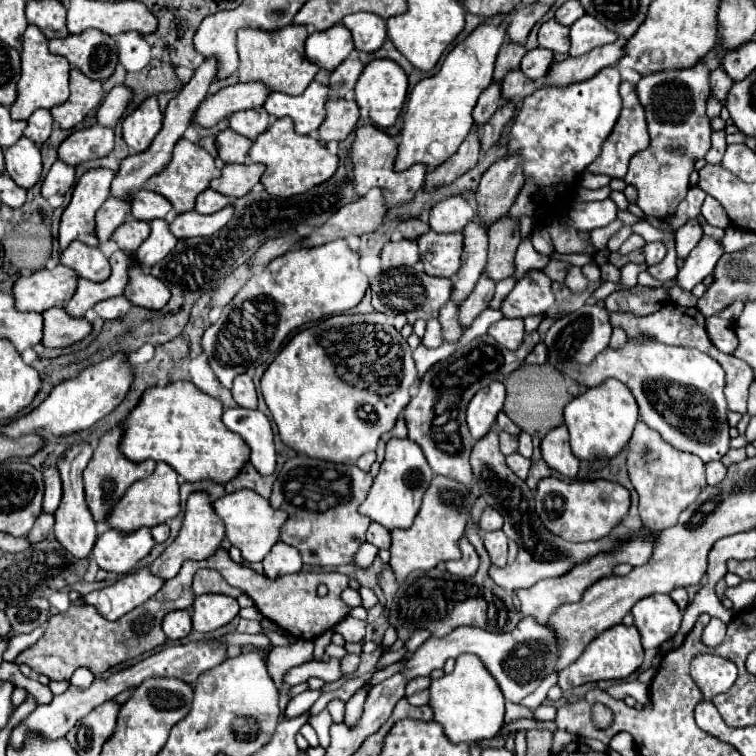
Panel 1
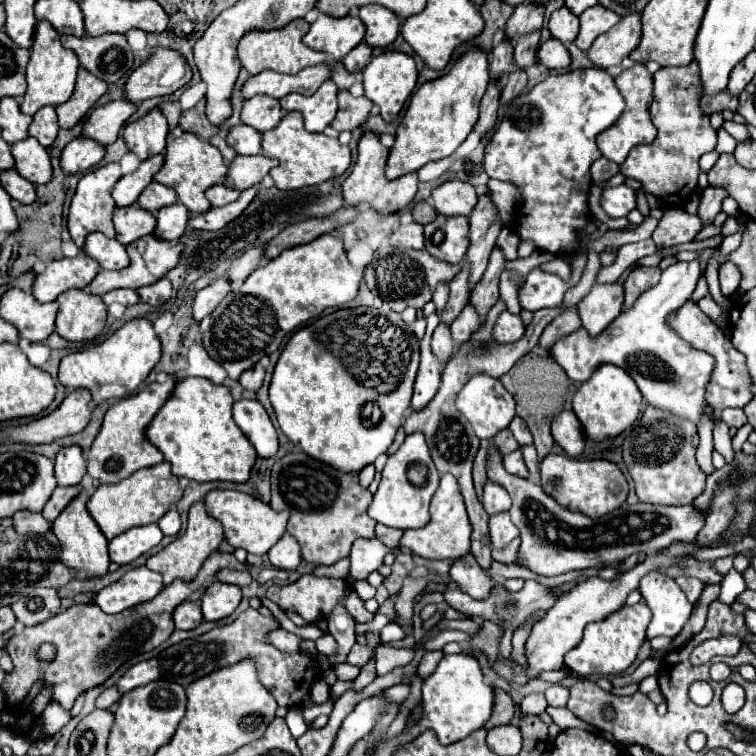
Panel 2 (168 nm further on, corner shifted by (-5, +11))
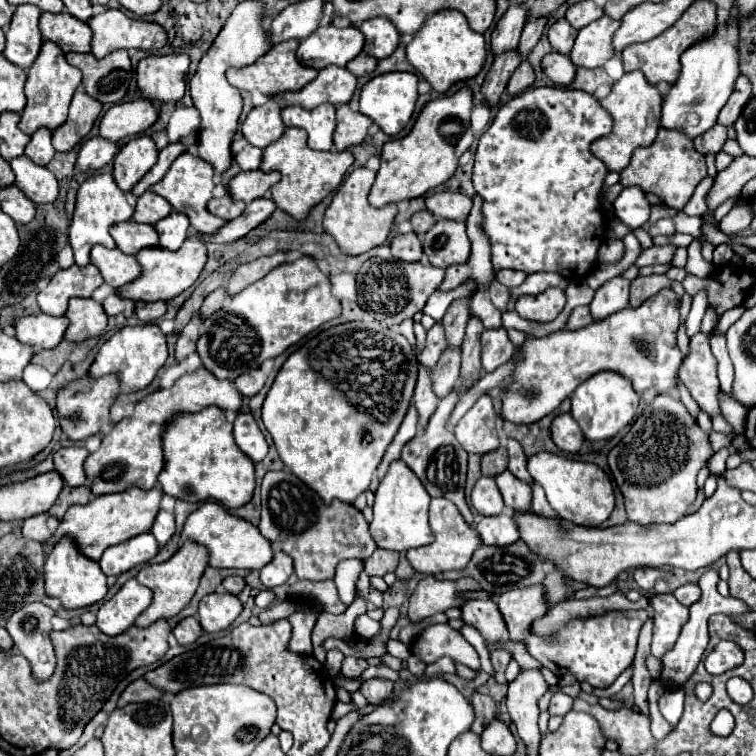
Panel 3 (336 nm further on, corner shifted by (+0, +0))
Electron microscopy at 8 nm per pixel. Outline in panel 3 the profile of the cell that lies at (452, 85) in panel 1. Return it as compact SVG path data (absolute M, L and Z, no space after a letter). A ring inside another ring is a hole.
M462 87L454 95L446 95L430 101L418 115L414 129L390 143L384 143L380 153L380 169L368 195L372 207L384 207L388 203L400 203L406 199L422 197L426 191L446 183L456 167L460 155L472 145L470 131L472 113L472 91Z

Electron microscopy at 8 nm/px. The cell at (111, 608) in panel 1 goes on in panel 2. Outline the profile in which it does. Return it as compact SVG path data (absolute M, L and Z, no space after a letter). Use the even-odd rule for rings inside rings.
M139 566L123 574L117 582L105 586L97 594L95 604L99 604L101 610L107 614L119 614L135 604L155 598L161 590L163 590L161 574L145 566Z

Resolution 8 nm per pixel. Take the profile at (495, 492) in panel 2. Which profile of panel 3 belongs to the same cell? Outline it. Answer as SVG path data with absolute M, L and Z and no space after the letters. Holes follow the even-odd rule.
M480 477L478 479L478 483L472 489L470 501L472 501L472 507L480 515L498 515L504 511L504 501L502 501L500 489L496 487L492 477Z

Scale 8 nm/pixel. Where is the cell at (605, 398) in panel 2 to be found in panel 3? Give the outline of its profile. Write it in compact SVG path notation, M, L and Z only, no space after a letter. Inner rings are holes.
M598 371L590 379L586 379L574 393L572 393L572 417L584 431L586 439L602 441L612 439L618 431L632 423L636 409L638 409L638 393L634 391L630 379L618 375L616 371Z

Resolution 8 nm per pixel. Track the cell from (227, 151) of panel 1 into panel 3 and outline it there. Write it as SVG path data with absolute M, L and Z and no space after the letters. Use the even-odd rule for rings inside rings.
M240 137L232 143L232 157L240 165L242 171L258 169L262 163L262 149L250 145L244 137Z

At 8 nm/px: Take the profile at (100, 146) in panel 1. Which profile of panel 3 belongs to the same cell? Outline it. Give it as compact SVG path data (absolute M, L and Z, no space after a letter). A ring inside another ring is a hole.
M148 99L114 105L100 121L100 135L112 141L120 141L130 135L140 135L156 123L158 113L160 109L156 107L156 103Z

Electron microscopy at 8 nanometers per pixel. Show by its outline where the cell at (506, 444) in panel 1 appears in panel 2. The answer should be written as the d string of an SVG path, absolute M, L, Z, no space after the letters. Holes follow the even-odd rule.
M505 428L503 432L499 432L499 434L493 438L493 444L497 446L497 450L499 450L503 456L519 448L519 444L517 444L517 440L511 436L511 430L509 430L509 428Z

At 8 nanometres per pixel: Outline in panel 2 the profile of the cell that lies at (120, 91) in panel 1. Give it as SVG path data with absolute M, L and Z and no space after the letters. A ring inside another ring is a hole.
M155 50L155 54L141 64L137 70L133 70L127 78L127 82L123 84L123 98L139 104L147 98L155 98L155 96L163 96L163 94L171 94L177 88L185 86L191 80L191 70L185 70L185 76L179 82L173 82L171 86L161 86L161 78L165 74L165 70L169 68L169 64L173 64L175 60L179 60L179 52L173 50Z

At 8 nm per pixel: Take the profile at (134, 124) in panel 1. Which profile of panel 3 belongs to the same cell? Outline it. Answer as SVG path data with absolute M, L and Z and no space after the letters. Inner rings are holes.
M136 137L128 141L114 159L114 181L128 193L152 169L158 159L158 149L150 137Z

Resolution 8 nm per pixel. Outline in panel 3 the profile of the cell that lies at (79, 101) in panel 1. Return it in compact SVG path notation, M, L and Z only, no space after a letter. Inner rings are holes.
M76 91L74 99L72 99L72 105L70 105L68 121L52 133L54 149L60 151L60 153L72 151L74 145L80 143L90 133L90 129L94 127L100 111L102 111L100 101L94 101L84 91Z

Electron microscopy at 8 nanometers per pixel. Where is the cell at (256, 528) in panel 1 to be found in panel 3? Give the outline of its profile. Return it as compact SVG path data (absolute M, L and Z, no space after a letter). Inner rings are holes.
M202 503L184 523L178 547L186 541L194 541L206 547L208 551L208 565L214 569L262 569L272 559L272 547L260 535L258 527L244 519L236 519L218 503Z

